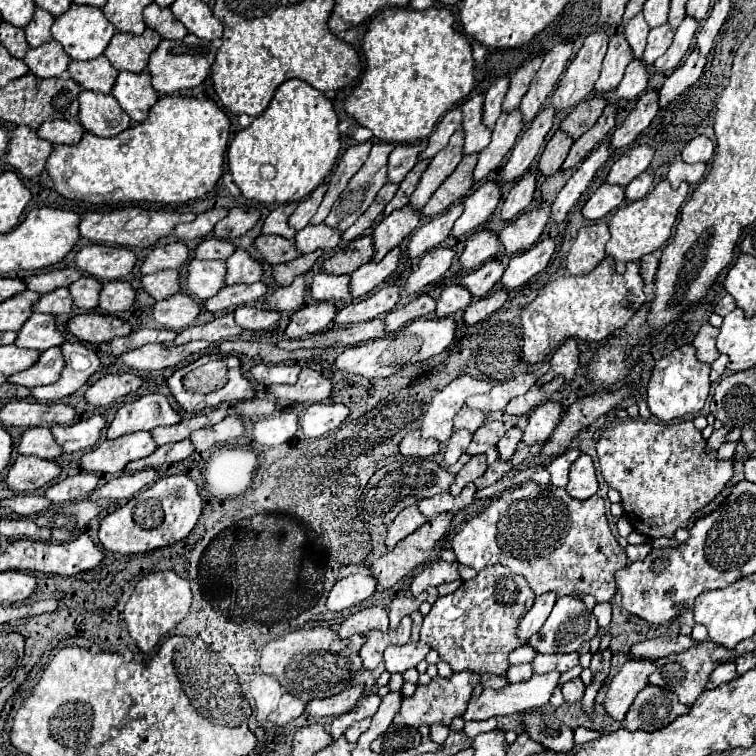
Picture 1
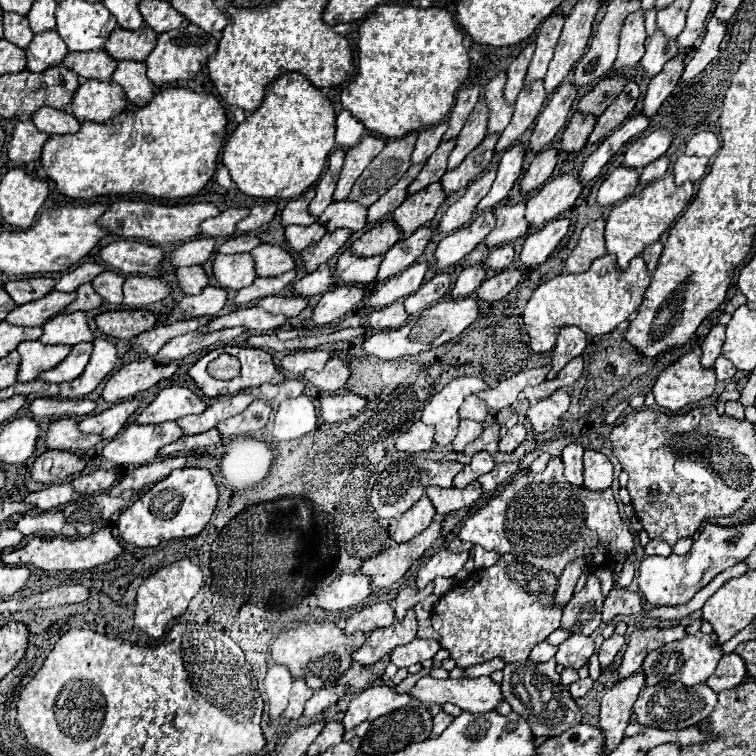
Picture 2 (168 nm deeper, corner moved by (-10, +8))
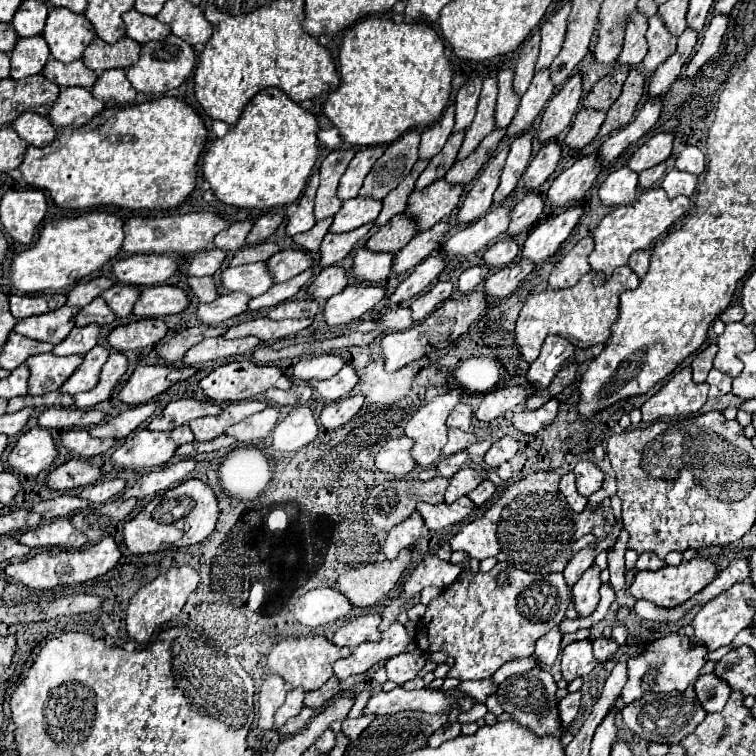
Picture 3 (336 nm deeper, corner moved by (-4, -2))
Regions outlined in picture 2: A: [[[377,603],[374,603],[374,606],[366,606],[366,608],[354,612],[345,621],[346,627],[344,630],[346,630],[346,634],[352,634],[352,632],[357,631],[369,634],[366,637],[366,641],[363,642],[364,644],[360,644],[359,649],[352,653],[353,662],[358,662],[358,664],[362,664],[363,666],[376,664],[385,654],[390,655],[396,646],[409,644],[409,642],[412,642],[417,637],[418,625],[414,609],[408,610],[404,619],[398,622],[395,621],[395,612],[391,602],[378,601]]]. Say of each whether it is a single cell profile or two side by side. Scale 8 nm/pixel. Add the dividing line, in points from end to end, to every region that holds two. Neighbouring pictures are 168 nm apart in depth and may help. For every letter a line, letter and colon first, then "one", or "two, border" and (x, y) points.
A: two, border (395, 622), (384, 627), (377, 627), (370, 634)

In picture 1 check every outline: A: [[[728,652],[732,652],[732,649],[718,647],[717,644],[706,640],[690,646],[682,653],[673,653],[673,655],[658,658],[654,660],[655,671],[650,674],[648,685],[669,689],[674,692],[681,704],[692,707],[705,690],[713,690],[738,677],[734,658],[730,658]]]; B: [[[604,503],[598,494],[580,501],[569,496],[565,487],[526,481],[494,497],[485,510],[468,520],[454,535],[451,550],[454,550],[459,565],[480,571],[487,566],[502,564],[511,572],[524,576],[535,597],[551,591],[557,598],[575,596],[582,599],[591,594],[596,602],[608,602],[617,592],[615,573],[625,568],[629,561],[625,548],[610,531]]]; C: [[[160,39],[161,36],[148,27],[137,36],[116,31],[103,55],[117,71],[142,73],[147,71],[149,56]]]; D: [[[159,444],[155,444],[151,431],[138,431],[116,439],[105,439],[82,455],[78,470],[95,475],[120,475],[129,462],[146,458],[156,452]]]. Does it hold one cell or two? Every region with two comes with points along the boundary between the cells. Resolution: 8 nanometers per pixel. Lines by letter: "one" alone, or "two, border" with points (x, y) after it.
A: two, border (733, 661), (723, 661), (720, 663), (709, 674), (704, 684), (705, 689)
B: one
C: one
D: one

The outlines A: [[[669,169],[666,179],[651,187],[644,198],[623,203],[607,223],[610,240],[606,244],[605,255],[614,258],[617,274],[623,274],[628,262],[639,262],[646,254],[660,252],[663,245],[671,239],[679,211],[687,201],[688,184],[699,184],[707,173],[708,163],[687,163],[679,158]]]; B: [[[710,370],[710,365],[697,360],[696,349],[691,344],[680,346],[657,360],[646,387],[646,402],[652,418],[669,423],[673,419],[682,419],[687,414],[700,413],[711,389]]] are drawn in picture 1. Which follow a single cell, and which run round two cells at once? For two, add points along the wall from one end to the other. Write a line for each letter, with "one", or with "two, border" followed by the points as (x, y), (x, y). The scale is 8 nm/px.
A: two, border (667, 178), (674, 188), (682, 182), (688, 183)
B: one

